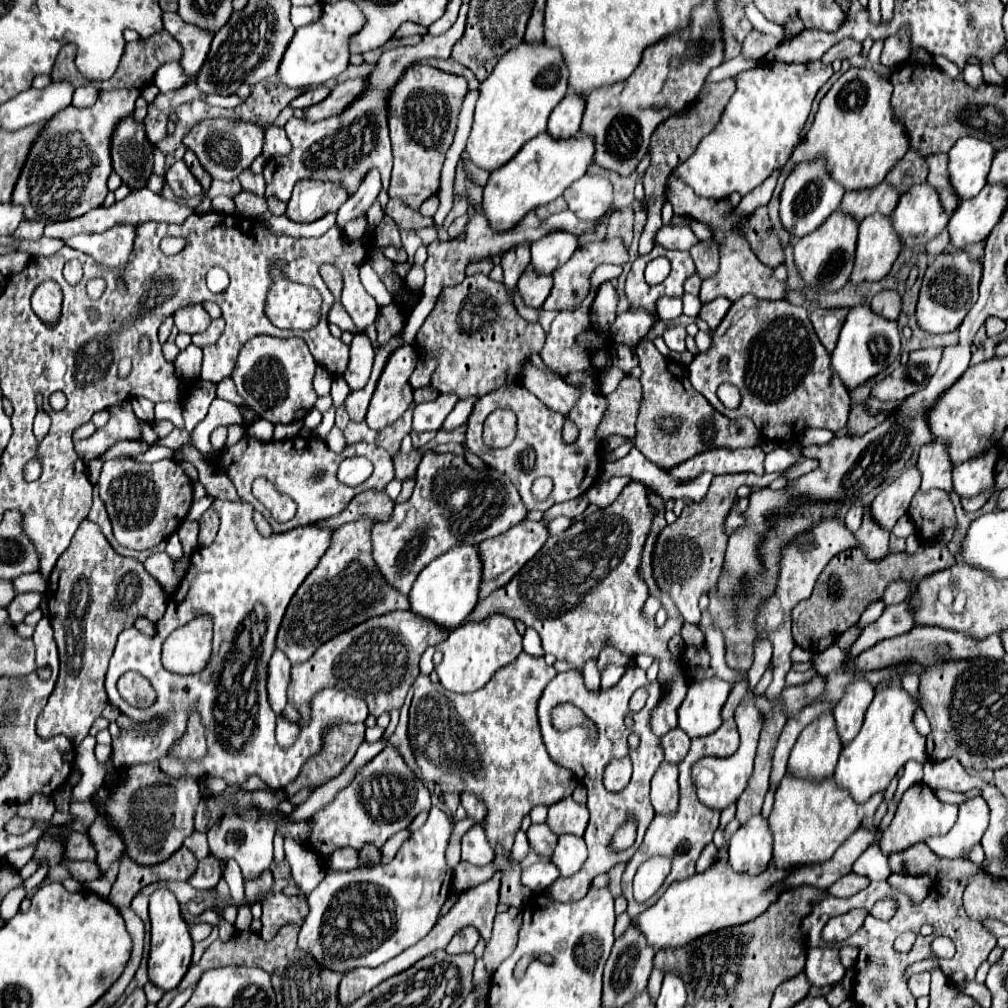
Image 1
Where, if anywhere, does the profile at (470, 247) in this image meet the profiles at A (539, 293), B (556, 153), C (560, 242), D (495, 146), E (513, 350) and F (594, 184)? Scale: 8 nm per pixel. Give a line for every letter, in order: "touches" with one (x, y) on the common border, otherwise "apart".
A: apart
B: touches (502, 231)
C: touches (553, 232)
D: apart
E: touches (433, 306)
F: touches (588, 220)

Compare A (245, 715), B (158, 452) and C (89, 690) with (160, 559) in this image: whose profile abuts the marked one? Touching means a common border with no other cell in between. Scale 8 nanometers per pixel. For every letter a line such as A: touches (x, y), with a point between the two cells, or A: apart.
A: touches (176, 588)
B: apart
C: touches (156, 579)

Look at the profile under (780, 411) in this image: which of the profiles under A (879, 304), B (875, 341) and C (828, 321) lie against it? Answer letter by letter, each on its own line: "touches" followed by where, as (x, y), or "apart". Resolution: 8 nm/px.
A: apart
B: touches (835, 375)
C: touches (816, 334)

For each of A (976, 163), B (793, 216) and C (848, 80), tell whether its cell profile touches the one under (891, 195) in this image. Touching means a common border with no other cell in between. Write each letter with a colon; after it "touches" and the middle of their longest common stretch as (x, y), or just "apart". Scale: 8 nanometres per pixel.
A: apart
B: touches (840, 201)
C: touches (865, 188)

